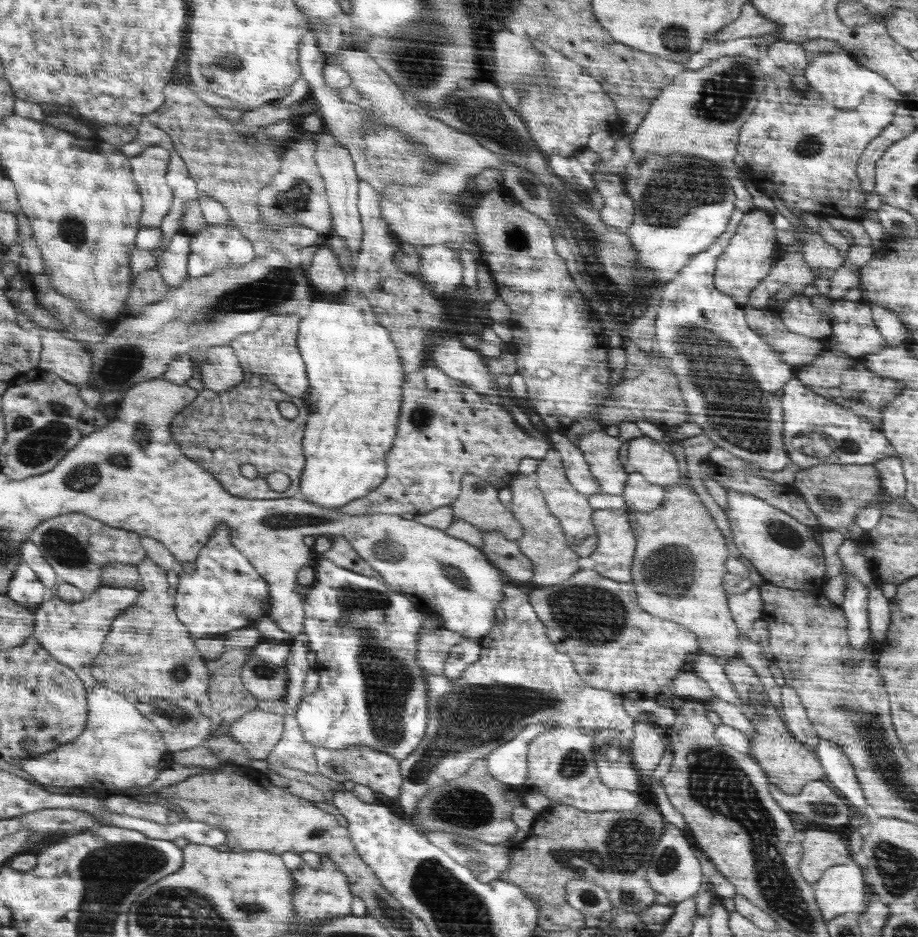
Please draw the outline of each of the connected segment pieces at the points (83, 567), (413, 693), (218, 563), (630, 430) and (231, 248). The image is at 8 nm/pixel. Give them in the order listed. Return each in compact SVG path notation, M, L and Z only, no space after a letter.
M73 512L44 522L33 532L31 540L54 568L60 581L79 586L91 596L103 586L105 566L112 563L138 566L147 557L142 537L137 532L110 526L83 512Z
M328 559L319 560L318 563L314 563L314 566L316 568L315 581L304 591L306 618L304 633L308 639L309 650L316 654L316 665L313 669L320 675L320 680L315 692L306 694L297 706L297 720L304 730L304 737L316 748L321 746L330 750L342 750L351 746L365 746L377 749L378 752L385 752L403 761L417 750L428 730L428 688L423 676L423 669L417 660L417 644L420 642L422 626L428 625L432 617L416 600L395 589L392 590L388 583L380 581L378 577L366 576L363 573L354 572L352 569L342 568L341 565L334 564L334 561Z
M222 522L217 534L205 546L196 561L195 573L178 569L180 583L177 594L178 616L189 626L195 640L225 635L244 627L254 627L259 619L269 617L271 611L270 584L257 568L234 546L231 528Z
M622 421L620 436L610 436L600 430L578 434L581 436L578 448L584 453L592 478L601 486L604 494L623 496L627 472L618 459L618 451L626 440L641 437L642 431L635 422Z
M226 224L210 225L208 228L192 235L191 247L192 254L189 262L189 271L192 277L208 276L210 273L221 268L237 267L254 259L256 254L254 244L250 244L246 240L246 236L242 236L242 231L234 224L234 226L226 226Z

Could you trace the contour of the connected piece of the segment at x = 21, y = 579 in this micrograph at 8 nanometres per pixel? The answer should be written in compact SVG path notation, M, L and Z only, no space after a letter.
M23 561L7 594L19 603L35 609L49 599L49 593L38 574Z

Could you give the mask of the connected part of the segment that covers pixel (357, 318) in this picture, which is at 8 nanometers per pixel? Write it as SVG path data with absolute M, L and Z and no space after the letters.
M347 292L340 296L326 297L316 293L308 301L306 316L302 317L299 322L299 332L297 336L297 348L306 368L306 378L309 385L305 396L302 398L307 403L309 410L309 418L307 419L308 429L305 431L304 453L305 453L305 471L302 472L299 496L317 504L324 508L334 508L344 506L353 500L369 495L378 485L380 485L387 476L387 464L385 461L386 454L392 448L394 436L398 432L398 416L400 416L400 404L402 402L403 384L406 383L404 372L402 372L402 361L396 350L392 340L390 340L390 332L384 328L384 325L378 324L375 312L367 298L362 294L355 296L348 295Z

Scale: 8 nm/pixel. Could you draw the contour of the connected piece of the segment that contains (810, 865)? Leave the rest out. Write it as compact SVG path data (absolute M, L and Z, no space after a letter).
M808 830L803 836L806 836L806 850L802 850L799 868L802 868L802 878L812 886L826 870L850 858L848 844L834 832Z

